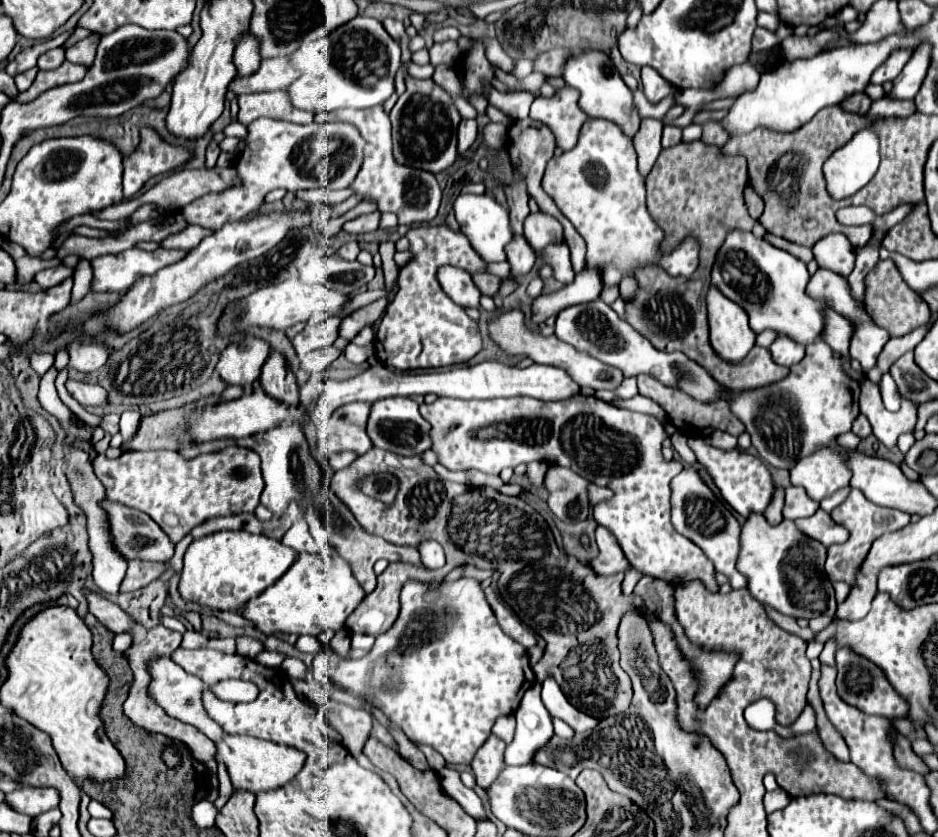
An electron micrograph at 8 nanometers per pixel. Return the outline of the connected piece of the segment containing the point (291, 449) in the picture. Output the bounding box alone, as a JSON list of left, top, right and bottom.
[234,425,420,593]

